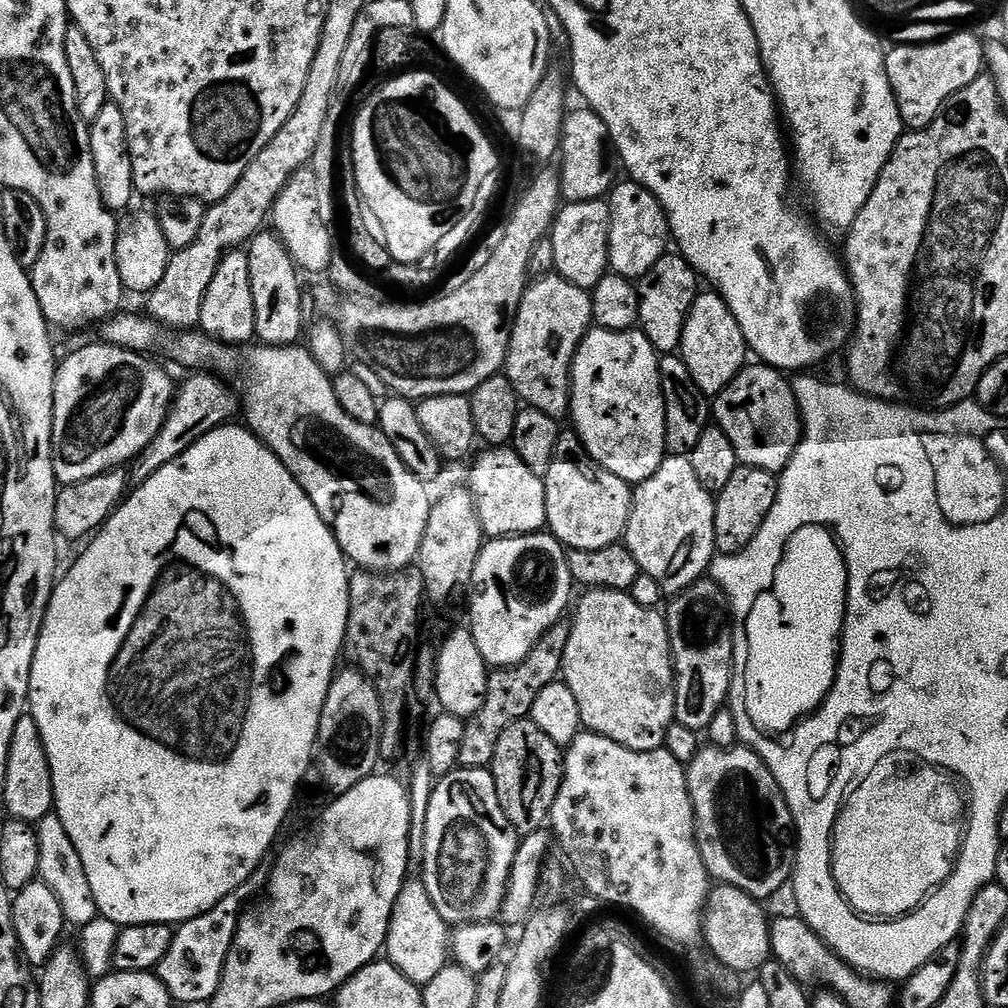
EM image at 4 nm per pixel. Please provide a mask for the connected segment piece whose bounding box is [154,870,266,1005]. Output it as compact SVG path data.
M260 870L253 872L248 881L240 885L235 892L219 900L210 910L185 920L173 931L170 950L166 950L162 962L156 964L154 975L160 979L162 986L166 986L177 1005L211 1001L222 982L230 946L234 942L236 927L242 915L240 903L265 887L266 876L262 873Z

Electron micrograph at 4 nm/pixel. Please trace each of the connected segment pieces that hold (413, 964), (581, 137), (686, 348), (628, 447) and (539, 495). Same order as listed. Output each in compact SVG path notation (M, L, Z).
M418 878L406 880L392 908L391 924L388 927L384 947L387 961L410 981L423 986L433 981L448 963L449 937L449 925L430 901L423 881Z
M597 112L567 113L563 123L562 158L562 196L568 202L586 202L607 197L614 187L614 179L608 173L608 152L610 156L610 137L606 122Z
M701 291L690 306L684 329L680 332L678 355L704 396L715 398L746 367L750 349L742 334L742 326L738 326L738 318L734 318L730 306L726 306L719 292L707 291Z
M599 326L593 327L585 336L584 341L578 346L576 356L572 359L572 402L570 405L570 420L573 420L574 431L579 436L580 441L584 443L584 448L592 456L593 460L597 460L606 470L610 470L610 474L618 474L618 478L622 478L629 486L635 486L642 483L646 478L650 478L650 474L654 474L654 470L658 470L658 466L662 466L666 455L666 406L664 405L663 386L660 384L659 364L661 357L658 350L648 340L647 335L640 330L629 330L626 332L615 332L609 328Z
M511 446L484 452L477 458L472 468L470 491L476 497L476 509L480 512L485 537L531 536L547 525L541 473L530 470L530 466L522 462L520 453Z

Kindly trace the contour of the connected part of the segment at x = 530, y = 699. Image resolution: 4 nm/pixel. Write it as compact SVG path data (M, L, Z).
M561 622L550 626L544 637L518 662L509 668L495 669L489 675L488 685L484 692L484 701L478 714L471 717L464 725L464 737L460 747L460 763L462 768L488 768L494 754L500 750L506 726L521 723L531 713L534 702L546 686L557 683L564 667L566 642L570 642L571 623Z

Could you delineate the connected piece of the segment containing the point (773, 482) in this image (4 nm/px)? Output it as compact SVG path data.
M747 466L734 470L730 482L726 482L726 486L722 486L722 490L715 497L714 538L717 553L732 556L756 537L762 522L766 522L766 514L770 514L778 498L779 489L777 477L766 470Z

